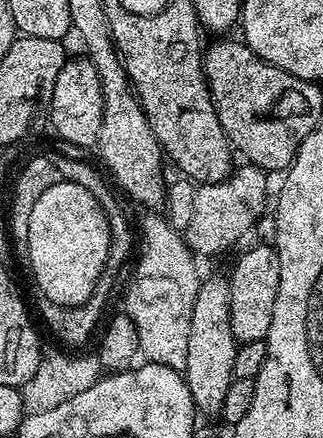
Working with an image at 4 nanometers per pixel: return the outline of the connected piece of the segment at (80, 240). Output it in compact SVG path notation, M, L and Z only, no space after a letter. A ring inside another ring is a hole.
M58 180L38 196L30 211L30 248L26 259L36 277L36 286L47 301L64 306L88 301L107 262L109 248L106 216L98 200L82 184Z

